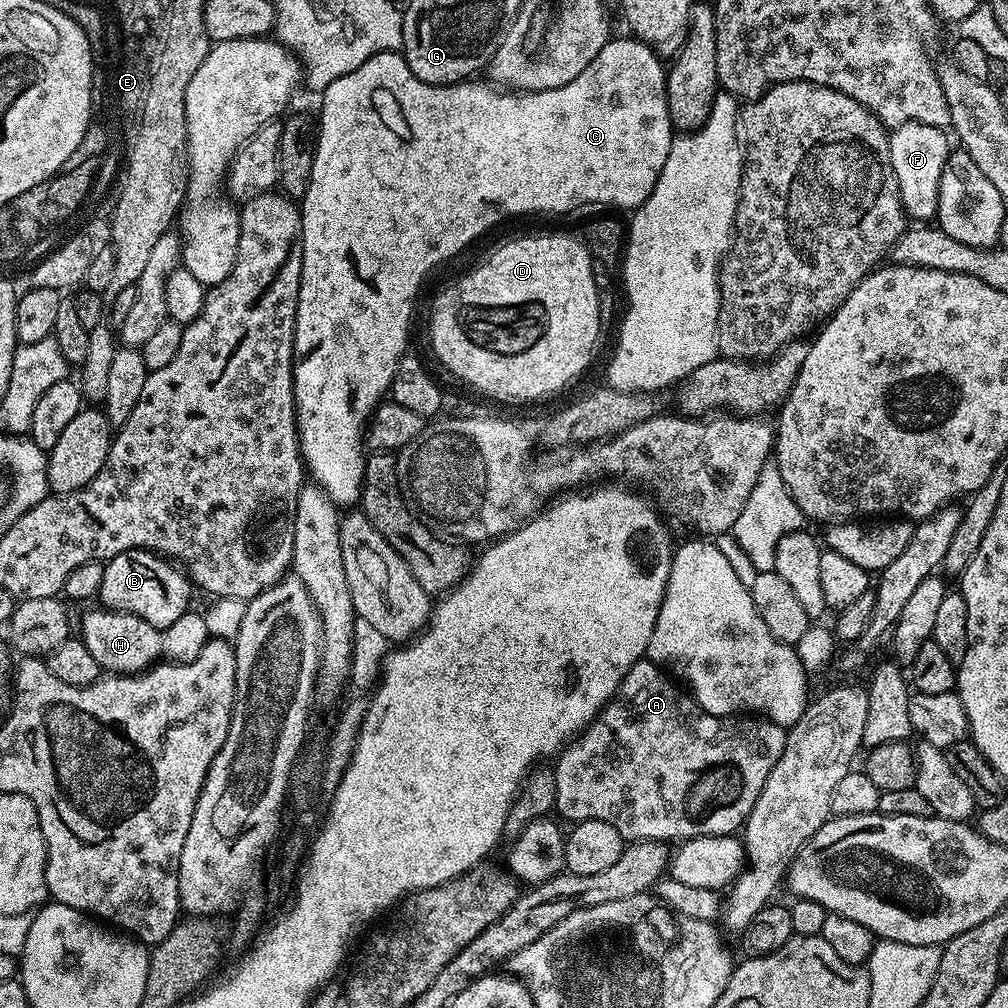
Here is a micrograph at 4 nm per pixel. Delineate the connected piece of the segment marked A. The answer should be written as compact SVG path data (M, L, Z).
M645 658L640 660L622 678L615 696L609 700L605 708L601 708L595 720L575 737L555 757L554 767L556 770L556 807L557 813L568 819L568 822L579 822L582 820L597 820L606 822L618 830L618 834L625 841L635 842L637 840L662 840L665 842L683 842L693 840L696 836L730 836L739 833L743 829L745 820L748 819L750 810L778 758L782 758L782 750L786 746L786 732L781 725L775 724L773 720L763 718L737 718L736 716L715 716L692 699L691 695L669 673L663 668Z

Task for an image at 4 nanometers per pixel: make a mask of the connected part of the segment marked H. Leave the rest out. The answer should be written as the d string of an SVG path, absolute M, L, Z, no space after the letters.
M95 607L81 618L78 636L83 640L86 650L90 650L90 654L94 654L94 662L98 662L100 669L108 674L146 672L153 664L161 663L163 660L177 664L189 664L194 662L194 658L198 658L198 654L202 654L202 646L206 646L210 639L204 617L196 610L182 614L182 618L178 618L178 622L174 622L169 628L155 628L150 626L150 622L129 612L114 612L111 608Z

